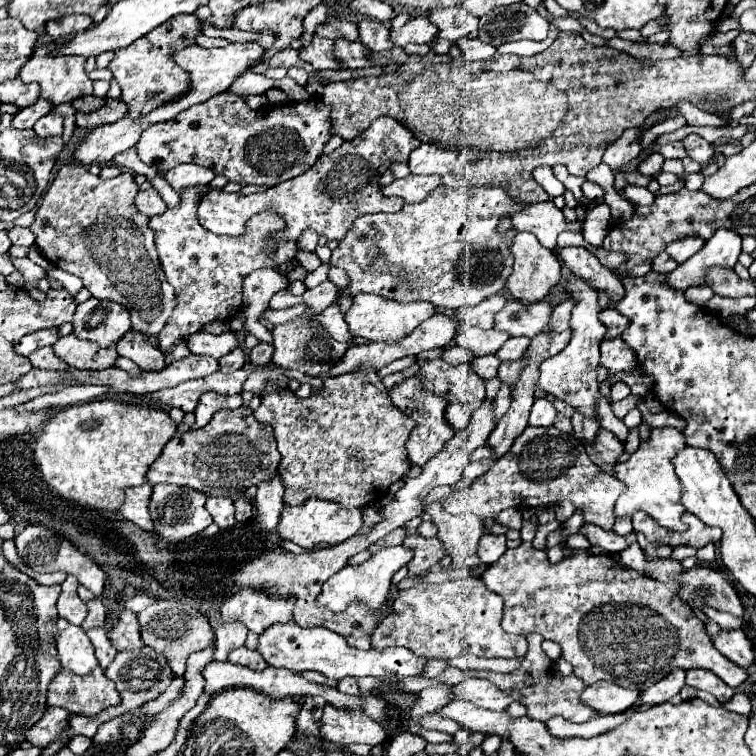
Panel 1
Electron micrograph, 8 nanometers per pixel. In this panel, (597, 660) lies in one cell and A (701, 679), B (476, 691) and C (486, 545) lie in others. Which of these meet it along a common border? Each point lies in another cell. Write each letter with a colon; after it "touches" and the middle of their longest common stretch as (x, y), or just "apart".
A: touches (713, 674)
B: apart
C: touches (498, 558)

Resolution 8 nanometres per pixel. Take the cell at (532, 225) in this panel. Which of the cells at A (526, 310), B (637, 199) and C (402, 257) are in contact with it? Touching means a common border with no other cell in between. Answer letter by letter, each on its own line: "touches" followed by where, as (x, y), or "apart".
A: apart
B: apart
C: touches (510, 212)

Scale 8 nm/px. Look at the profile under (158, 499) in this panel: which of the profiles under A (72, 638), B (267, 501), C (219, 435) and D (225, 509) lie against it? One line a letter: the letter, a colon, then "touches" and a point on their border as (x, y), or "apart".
A: apart
B: apart
C: touches (191, 488)
D: touches (207, 509)

